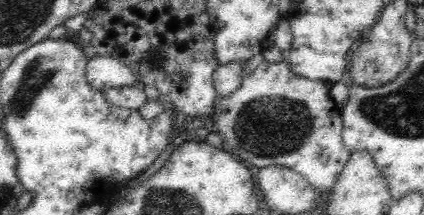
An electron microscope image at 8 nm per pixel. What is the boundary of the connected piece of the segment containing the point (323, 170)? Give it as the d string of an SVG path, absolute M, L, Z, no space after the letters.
M286 58L276 64L263 61L243 76L240 86L230 96L217 101L215 125L218 134L223 137L226 149L247 166L252 166L253 171L272 165L288 167L302 175L314 189L329 191L351 155L342 143L342 115L338 104L330 97L331 86L328 81L295 76Z

